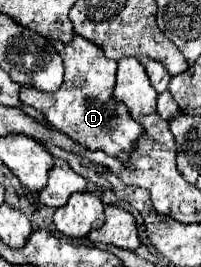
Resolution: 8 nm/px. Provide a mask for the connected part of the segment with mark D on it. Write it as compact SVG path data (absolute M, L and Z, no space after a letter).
M74 34L72 42L52 42L54 50L64 62L64 82L56 92L40 92L34 86L20 86L20 102L24 106L36 108L50 126L64 132L72 140L80 142L88 150L102 150L120 160L128 160L128 152L136 136L140 136L140 126L128 116L124 104L112 100L112 90L116 84L116 60L104 56L98 44Z

